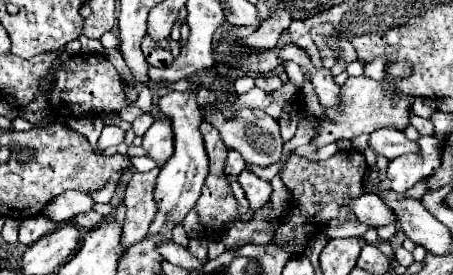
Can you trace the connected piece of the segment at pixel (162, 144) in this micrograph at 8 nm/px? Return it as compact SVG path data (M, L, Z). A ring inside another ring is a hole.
M156 120L148 132L144 134L142 148L148 152L150 158L158 162L158 166L164 166L166 160L174 152L174 136L172 136L172 126L170 120Z

